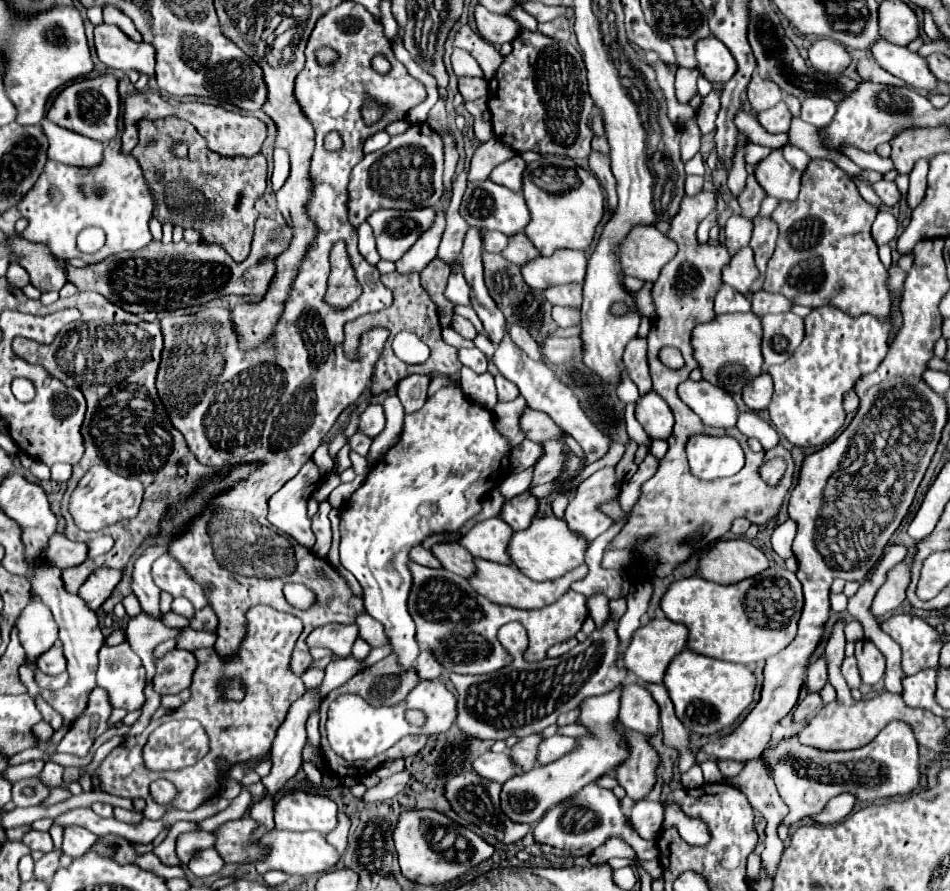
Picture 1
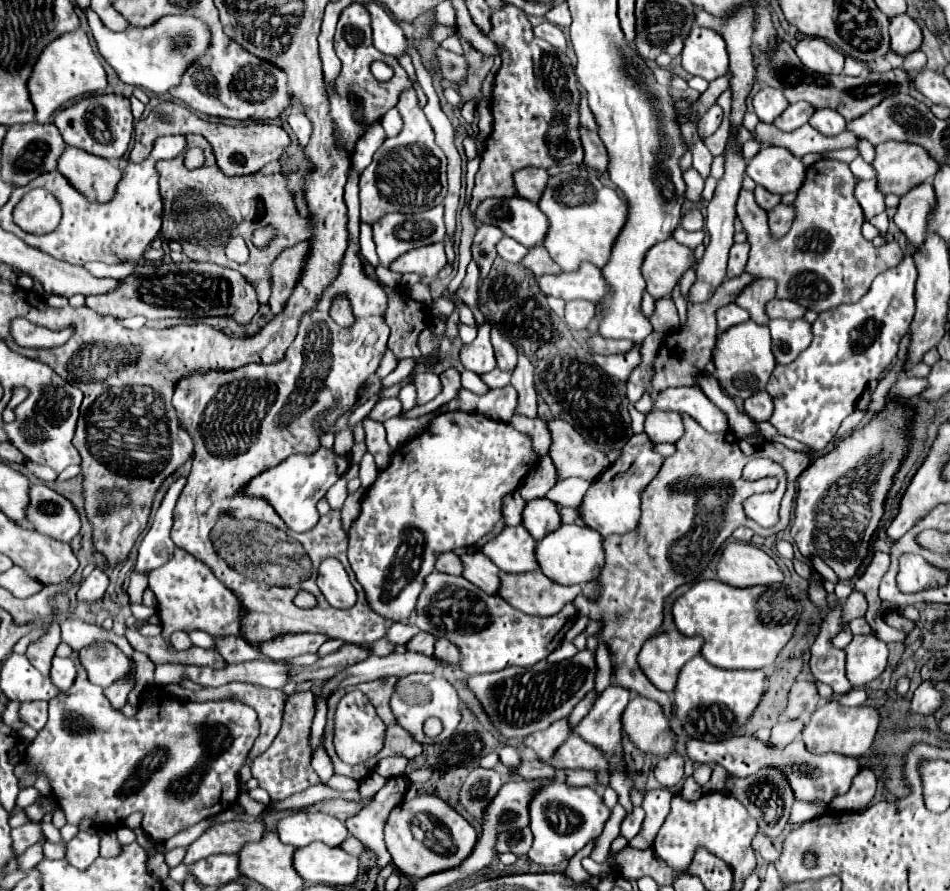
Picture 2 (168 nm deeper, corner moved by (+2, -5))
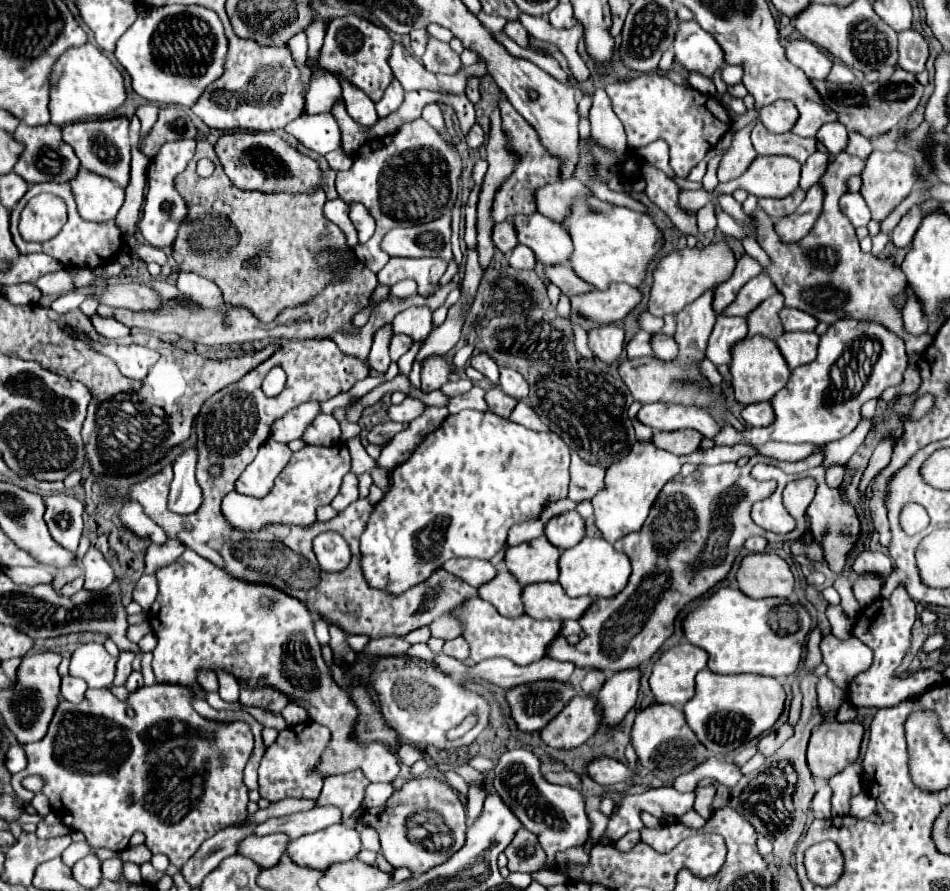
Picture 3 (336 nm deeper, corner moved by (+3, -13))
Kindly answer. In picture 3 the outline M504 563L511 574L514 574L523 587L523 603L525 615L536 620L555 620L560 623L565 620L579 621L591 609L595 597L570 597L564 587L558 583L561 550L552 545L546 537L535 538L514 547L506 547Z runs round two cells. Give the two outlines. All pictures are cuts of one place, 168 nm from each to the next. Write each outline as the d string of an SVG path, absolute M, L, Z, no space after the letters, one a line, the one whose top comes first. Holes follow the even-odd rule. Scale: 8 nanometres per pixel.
M546 537L506 547L505 551L504 563L522 587L559 580L561 550L552 545Z
M539 582L523 586L525 615L536 620L579 621L591 609L595 597L570 597L557 582Z

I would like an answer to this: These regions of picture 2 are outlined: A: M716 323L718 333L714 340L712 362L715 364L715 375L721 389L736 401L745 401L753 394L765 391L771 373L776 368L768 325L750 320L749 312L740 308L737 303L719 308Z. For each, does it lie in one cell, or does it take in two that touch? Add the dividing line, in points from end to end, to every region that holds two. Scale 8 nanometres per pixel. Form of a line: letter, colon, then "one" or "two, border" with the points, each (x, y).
A: two, border (749, 319), (733, 325), (718, 332)

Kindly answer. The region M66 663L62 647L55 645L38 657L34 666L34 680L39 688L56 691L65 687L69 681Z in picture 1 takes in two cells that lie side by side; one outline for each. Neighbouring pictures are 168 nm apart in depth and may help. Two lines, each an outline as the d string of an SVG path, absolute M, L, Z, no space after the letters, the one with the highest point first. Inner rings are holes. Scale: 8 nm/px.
M51 647L49 651L38 657L34 667L41 670L44 674L54 676L66 672L67 661L62 647Z
M34 667L35 682L42 690L56 691L65 687L66 683L69 681L68 672L63 672L60 675L50 676L44 674L41 670Z

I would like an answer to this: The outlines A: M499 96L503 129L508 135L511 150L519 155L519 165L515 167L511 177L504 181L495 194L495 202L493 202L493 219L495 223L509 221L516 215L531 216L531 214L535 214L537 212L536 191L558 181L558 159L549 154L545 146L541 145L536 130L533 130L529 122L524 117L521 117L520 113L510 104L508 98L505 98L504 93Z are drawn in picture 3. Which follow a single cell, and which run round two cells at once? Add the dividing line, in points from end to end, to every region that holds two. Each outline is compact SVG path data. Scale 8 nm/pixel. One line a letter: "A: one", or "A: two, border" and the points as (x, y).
A: one

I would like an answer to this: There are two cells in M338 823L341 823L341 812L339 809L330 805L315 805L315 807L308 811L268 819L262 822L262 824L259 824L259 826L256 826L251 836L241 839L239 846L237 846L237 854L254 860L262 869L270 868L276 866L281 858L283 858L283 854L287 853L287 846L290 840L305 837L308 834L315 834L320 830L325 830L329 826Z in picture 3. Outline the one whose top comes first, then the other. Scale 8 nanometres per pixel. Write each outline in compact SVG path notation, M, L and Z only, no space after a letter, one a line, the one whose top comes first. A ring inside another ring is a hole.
M315 805L308 811L268 819L256 826L253 833L255 836L261 837L266 837L267 834L282 833L294 840L305 837L308 834L315 834L338 823L341 823L341 812L339 809L330 805Z
M267 834L266 837L251 836L241 839L237 846L237 854L247 856L264 868L276 866L287 853L287 846L291 838L286 834Z

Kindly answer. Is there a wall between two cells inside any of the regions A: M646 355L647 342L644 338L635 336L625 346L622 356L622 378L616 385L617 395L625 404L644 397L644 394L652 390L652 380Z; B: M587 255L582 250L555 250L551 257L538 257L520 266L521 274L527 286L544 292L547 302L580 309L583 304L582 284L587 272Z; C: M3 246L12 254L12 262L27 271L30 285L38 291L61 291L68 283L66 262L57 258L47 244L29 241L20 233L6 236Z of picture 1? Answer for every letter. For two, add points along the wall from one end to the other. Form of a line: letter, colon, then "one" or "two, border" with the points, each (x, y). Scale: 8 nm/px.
A: two, border (623, 366), (628, 376), (636, 385), (640, 396)
B: two, border (581, 284), (569, 283), (550, 286), (544, 292)
C: one

